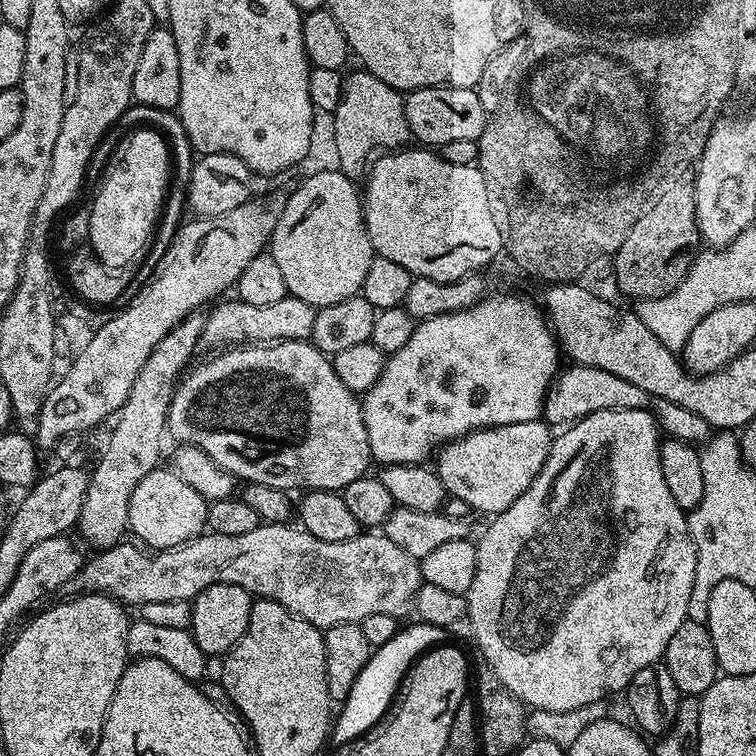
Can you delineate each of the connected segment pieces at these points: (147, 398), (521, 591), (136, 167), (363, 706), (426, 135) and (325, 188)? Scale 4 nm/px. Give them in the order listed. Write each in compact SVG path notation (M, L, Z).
M193 314L183 320L146 358L146 366L138 370L138 378L134 378L134 386L130 386L130 394L126 402L120 407L119 412L114 417L116 425L112 428L112 433L108 436L108 441L104 444L104 449L100 452L100 457L96 460L96 465L91 465L88 486L86 488L86 498L82 502L82 512L78 523L78 533L88 544L93 544L93 549L103 550L112 548L115 544L121 543L129 531L128 511L130 510L130 494L134 494L134 486L146 478L154 469L161 467L160 451L164 448L166 441L166 429L168 426L168 407L172 401L172 394L176 390L178 381L182 373L189 367L192 354L201 345L200 335L204 329L205 317L200 314Z
M648 408L598 410L561 432L564 433L553 439L546 462L534 482L530 482L528 489L509 508L489 519L492 521L488 529L476 544L474 582L470 582L470 590L466 593L466 624L472 627L472 636L484 655L483 663L489 664L494 674L498 674L502 686L506 686L506 690L515 694L529 709L578 710L582 706L607 701L611 692L623 693L630 678L634 678L642 666L663 661L666 646L670 646L670 638L674 638L674 630L688 619L690 590L694 590L696 547L688 529L685 509L674 502L670 490L666 490L666 478L662 478L662 429L655 415Z
M140 128L129 136L125 135L110 153L102 175L104 177L100 180L100 189L90 201L90 230L87 243L102 262L127 268L133 263L131 260L147 246L148 240L150 244L165 207L164 195L168 192L168 144L158 133L151 132L148 128Z
M415 622L409 628L401 627L382 647L373 651L371 658L362 666L362 674L358 674L358 682L354 682L354 690L350 690L350 698L339 705L338 715L335 717L330 733L331 743L348 744L360 739L364 733L369 732L386 714L386 710L392 705L392 699L396 696L396 691L400 689L400 684L404 680L404 675L410 670L410 666L418 657L423 656L430 648L443 645L446 636L445 629Z
M413 88L404 96L404 109L409 133L424 146L439 146L462 138L479 141L486 131L482 102L478 92L470 88Z
M339 170L316 172L306 177L284 200L284 208L272 231L270 251L274 262L278 262L282 269L288 295L302 298L302 302L314 309L334 306L334 302L346 302L346 298L361 295L366 282L366 270L370 270L374 253L366 234L364 202L357 181Z

